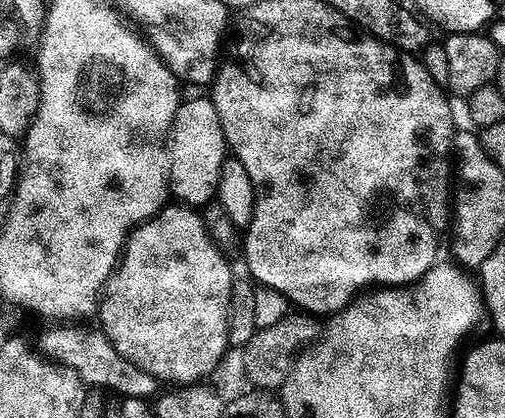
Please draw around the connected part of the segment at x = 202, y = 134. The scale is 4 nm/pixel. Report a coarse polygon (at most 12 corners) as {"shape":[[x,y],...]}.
{"shape":[[209,95],[183,99],[168,137],[175,201],[215,199],[228,149]]}

